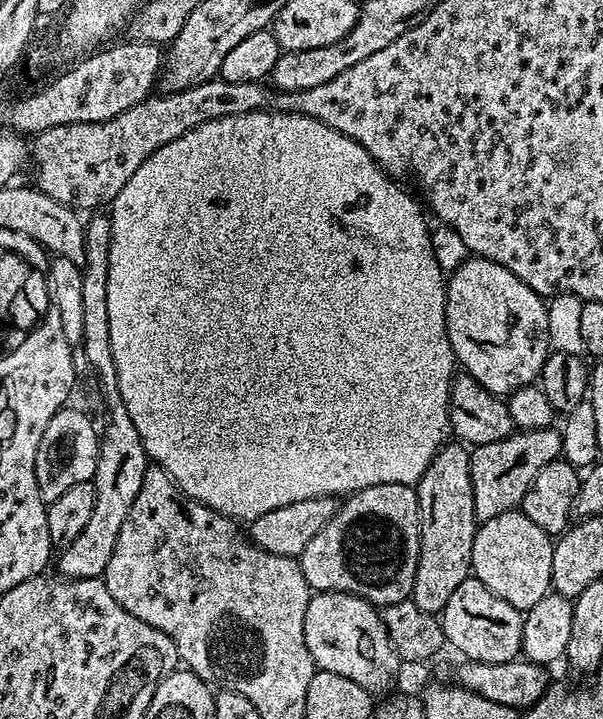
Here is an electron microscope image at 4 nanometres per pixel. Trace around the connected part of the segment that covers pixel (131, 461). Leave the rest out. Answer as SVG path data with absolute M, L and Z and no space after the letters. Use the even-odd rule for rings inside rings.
M104 214L93 215L96 217L87 221L84 230L86 262L82 265L82 345L86 350L91 375L96 375L96 380L100 383L100 392L104 395L105 406L108 407L108 421L105 422L104 428L102 424L100 436L100 453L94 477L94 514L90 514L82 534L78 534L78 538L74 538L74 542L70 542L70 546L66 546L59 553L59 575L70 580L103 577L110 562L110 554L114 550L114 542L118 542L122 522L126 522L126 514L130 514L130 506L134 506L134 498L138 498L138 490L142 490L144 471L150 466L138 430L134 430L134 422L130 422L130 414L126 414L126 406L118 390L118 374L114 370L114 350L110 350L110 313L106 311L106 282L110 278L112 221L107 215L100 215Z

